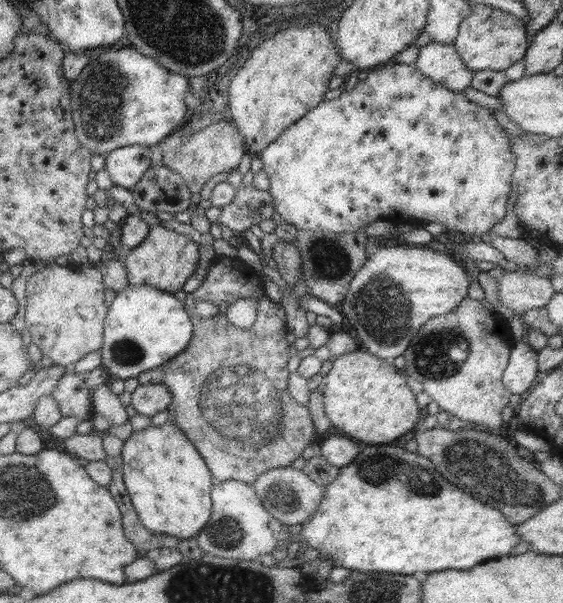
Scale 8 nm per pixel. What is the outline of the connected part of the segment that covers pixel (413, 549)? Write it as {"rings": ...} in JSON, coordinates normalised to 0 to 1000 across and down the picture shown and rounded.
{"rings":[[[689,735],[652,738],[650,743],[636,753],[629,766],[602,778],[600,789],[577,808],[572,833],[560,846],[558,854],[554,854],[554,861],[547,862],[547,867],[540,867],[536,874],[538,877],[533,882],[540,889],[536,910],[549,905],[561,909],[567,915],[565,927],[590,929],[591,940],[607,939],[622,945],[661,947],[666,950],[687,949],[693,952],[751,955],[758,950],[792,944],[831,945],[860,934],[863,929],[904,920],[906,915],[924,902],[917,872],[902,866],[902,861],[892,852],[890,846],[877,846],[874,839],[860,836],[856,829],[845,829],[845,826],[838,826],[835,819],[824,819],[821,813],[813,813],[813,806],[806,806],[803,799],[796,799],[796,796],[774,779],[774,773],[771,773],[760,760],[750,760],[750,756],[742,756],[739,750],[725,750],[725,746],[718,746],[718,743],[707,743],[707,740]]]}

